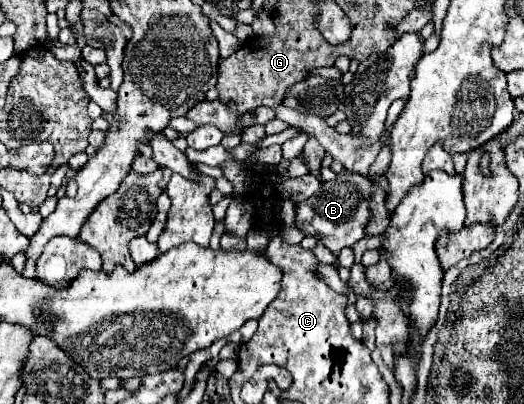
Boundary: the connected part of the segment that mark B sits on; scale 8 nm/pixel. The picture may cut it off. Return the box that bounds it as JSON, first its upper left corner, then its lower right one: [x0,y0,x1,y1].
[296,173,372,255]

